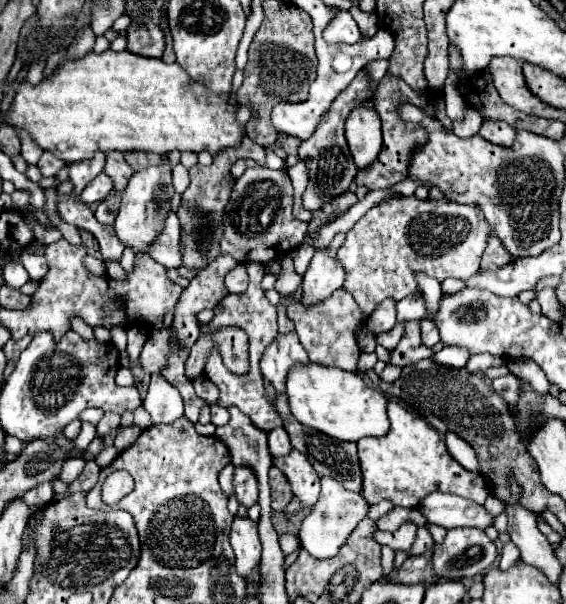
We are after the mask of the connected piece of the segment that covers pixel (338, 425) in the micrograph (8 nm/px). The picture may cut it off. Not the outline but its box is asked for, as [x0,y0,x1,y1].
[286,364,390,442]

